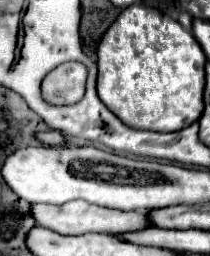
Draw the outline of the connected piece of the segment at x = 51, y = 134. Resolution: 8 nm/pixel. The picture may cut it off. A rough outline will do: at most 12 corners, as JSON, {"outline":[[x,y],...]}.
{"outline":[[60,131],[36,133],[40,143],[52,147],[66,145]]}

